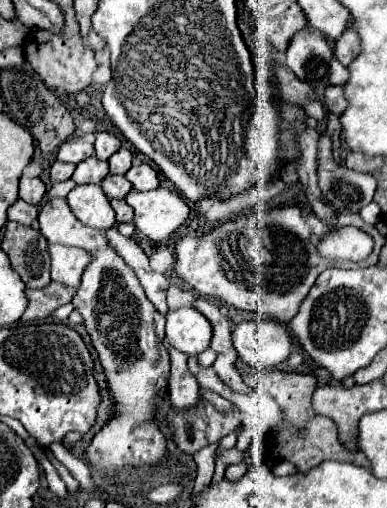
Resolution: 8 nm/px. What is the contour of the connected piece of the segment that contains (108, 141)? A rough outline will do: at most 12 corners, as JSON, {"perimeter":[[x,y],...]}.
{"perimeter":[[98,132],[94,142],[96,158],[108,160],[118,148],[120,138]]}

